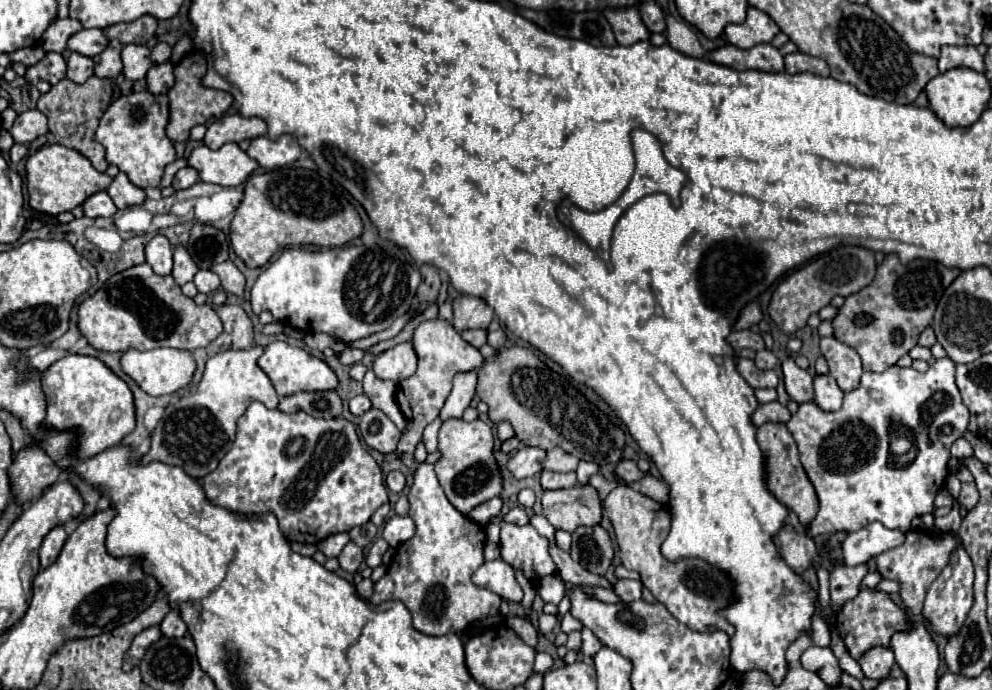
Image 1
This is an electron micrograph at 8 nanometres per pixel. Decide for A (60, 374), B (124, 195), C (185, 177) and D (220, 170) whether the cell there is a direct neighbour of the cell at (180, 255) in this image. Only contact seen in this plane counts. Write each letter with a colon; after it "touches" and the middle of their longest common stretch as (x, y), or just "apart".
A: apart
B: apart
C: apart
D: apart

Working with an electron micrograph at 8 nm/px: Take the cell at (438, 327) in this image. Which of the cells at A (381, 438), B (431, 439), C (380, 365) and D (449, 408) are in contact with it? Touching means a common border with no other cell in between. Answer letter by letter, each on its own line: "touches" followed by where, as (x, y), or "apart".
A: touches (398, 443)
B: touches (425, 426)
C: touches (416, 363)
D: touches (452, 387)

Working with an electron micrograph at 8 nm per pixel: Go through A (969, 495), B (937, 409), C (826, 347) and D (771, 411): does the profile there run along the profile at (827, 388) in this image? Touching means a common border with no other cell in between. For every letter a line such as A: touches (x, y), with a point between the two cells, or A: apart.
A: apart
B: touches (829, 410)
C: touches (836, 383)
D: apart

